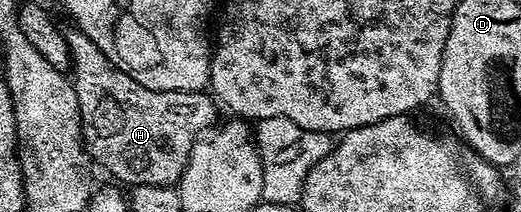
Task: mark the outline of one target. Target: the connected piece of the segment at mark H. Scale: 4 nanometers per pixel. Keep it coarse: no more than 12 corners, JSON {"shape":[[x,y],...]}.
{"shape":[[67,30],[82,139],[119,184],[177,184],[215,126]]}

